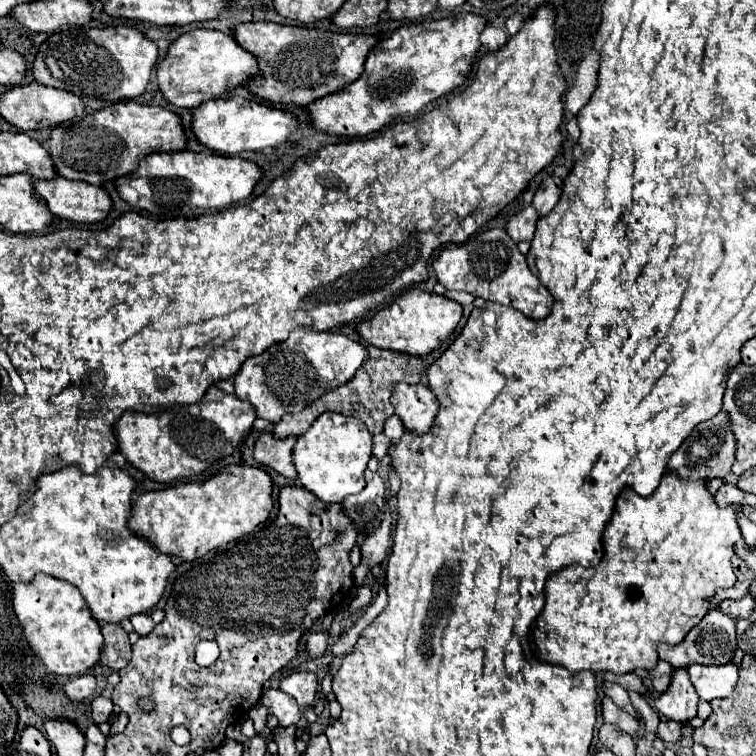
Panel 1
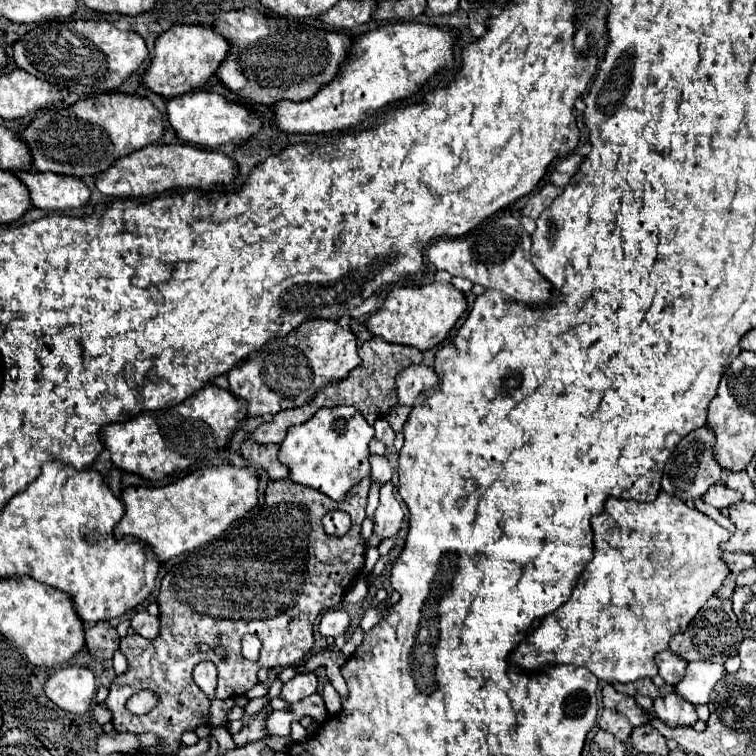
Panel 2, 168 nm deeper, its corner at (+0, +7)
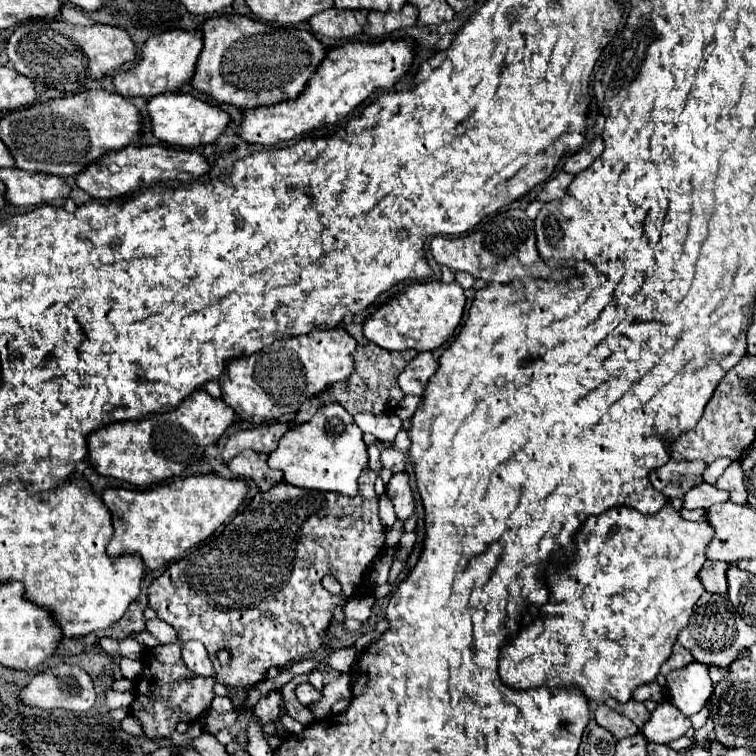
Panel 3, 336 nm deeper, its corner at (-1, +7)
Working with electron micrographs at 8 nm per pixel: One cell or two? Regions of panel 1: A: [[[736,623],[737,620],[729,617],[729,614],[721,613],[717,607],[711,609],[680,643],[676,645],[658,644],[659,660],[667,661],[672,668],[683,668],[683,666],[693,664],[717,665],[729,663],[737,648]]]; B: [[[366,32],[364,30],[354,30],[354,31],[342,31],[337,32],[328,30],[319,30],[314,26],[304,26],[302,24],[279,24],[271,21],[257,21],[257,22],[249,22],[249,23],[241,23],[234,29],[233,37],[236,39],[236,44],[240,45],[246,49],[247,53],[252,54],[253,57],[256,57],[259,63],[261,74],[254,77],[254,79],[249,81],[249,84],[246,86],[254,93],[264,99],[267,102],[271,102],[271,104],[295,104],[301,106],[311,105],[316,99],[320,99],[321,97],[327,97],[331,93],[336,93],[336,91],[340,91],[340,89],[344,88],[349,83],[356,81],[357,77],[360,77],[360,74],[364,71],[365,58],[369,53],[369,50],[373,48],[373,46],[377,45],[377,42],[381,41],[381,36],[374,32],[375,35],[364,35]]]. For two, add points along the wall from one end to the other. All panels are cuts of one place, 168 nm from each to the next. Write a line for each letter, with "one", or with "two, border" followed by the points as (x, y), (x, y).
A: one
B: one

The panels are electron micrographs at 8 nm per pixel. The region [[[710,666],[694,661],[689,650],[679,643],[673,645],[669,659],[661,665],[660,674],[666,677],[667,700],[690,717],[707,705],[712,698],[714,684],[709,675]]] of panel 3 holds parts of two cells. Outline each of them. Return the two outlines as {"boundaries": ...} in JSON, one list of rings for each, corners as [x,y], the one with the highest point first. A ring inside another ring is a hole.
{"boundaries":[[[[675,643],[671,656],[661,665],[660,674],[666,677],[669,673],[674,672],[674,670],[680,670],[691,664],[691,662],[694,662],[694,658],[689,650],[686,650],[681,644]]],[[[691,662],[680,670],[666,676],[667,700],[678,710],[690,717],[707,705],[712,698],[714,684],[709,675],[710,666],[702,662]]]]}

